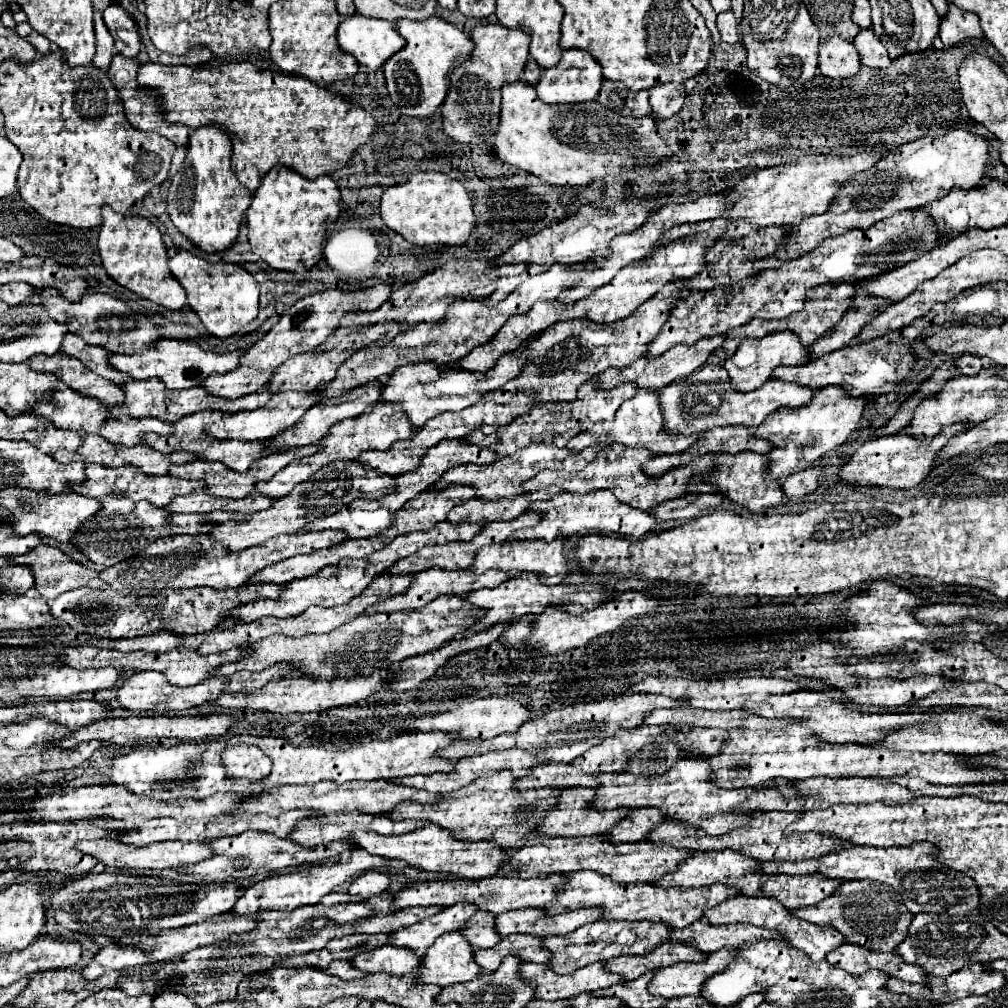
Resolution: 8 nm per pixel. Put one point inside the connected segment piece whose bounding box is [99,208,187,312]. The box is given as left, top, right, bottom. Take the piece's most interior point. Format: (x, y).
(132, 251)

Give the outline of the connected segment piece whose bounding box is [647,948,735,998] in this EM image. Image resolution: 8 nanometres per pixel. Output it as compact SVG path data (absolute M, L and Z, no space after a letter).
M721 948L717 952L711 952L703 962L683 962L677 966L669 966L663 970L657 970L651 978L647 990L653 996L663 998L677 998L677 996L689 996L699 994L703 982L717 972L723 972L727 964L735 958L733 948Z

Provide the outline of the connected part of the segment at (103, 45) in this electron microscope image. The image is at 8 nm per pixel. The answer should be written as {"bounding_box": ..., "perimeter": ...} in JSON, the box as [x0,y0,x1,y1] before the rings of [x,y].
{"bounding_box":[93,12,115,68],"perimeter":[[[95,12],[95,36],[97,36],[97,54],[93,58],[93,66],[107,68],[115,54],[115,46],[113,46],[113,38],[99,12]]]}

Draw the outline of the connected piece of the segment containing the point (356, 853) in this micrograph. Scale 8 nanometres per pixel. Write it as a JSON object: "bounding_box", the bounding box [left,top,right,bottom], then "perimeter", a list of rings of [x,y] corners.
{"bounding_box":[231,850,387,916],"perimeter":[[[353,850],[353,858],[347,864],[321,864],[321,866],[311,866],[311,868],[305,868],[305,870],[295,870],[291,874],[267,878],[263,882],[255,882],[253,886],[249,886],[243,892],[243,896],[235,902],[235,906],[233,906],[231,912],[235,916],[247,916],[247,914],[263,912],[263,910],[293,912],[295,908],[301,908],[301,906],[313,906],[325,894],[329,894],[335,886],[347,882],[349,878],[355,878],[355,876],[363,874],[365,870],[385,866],[385,862],[387,862],[385,858],[371,858],[371,854],[367,854],[365,850]]]}

